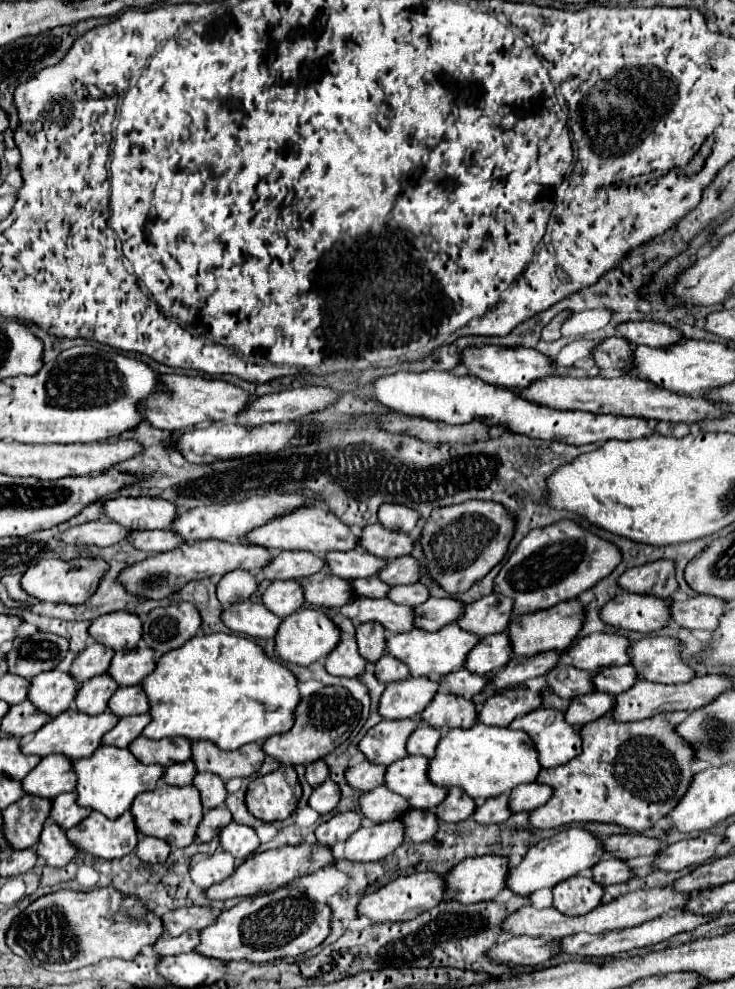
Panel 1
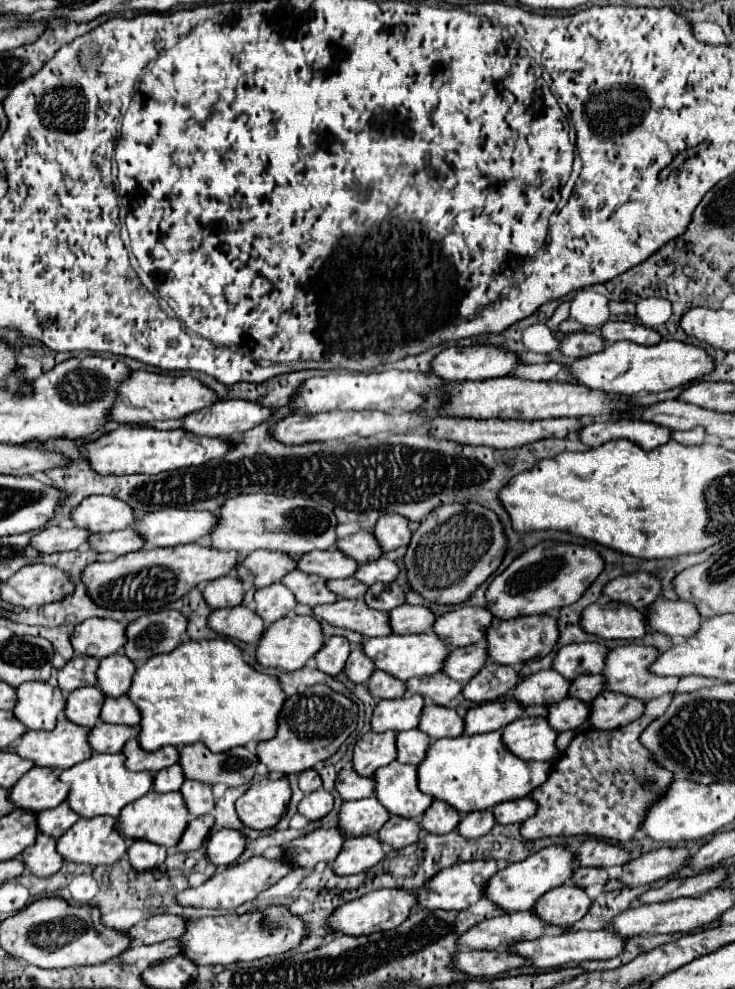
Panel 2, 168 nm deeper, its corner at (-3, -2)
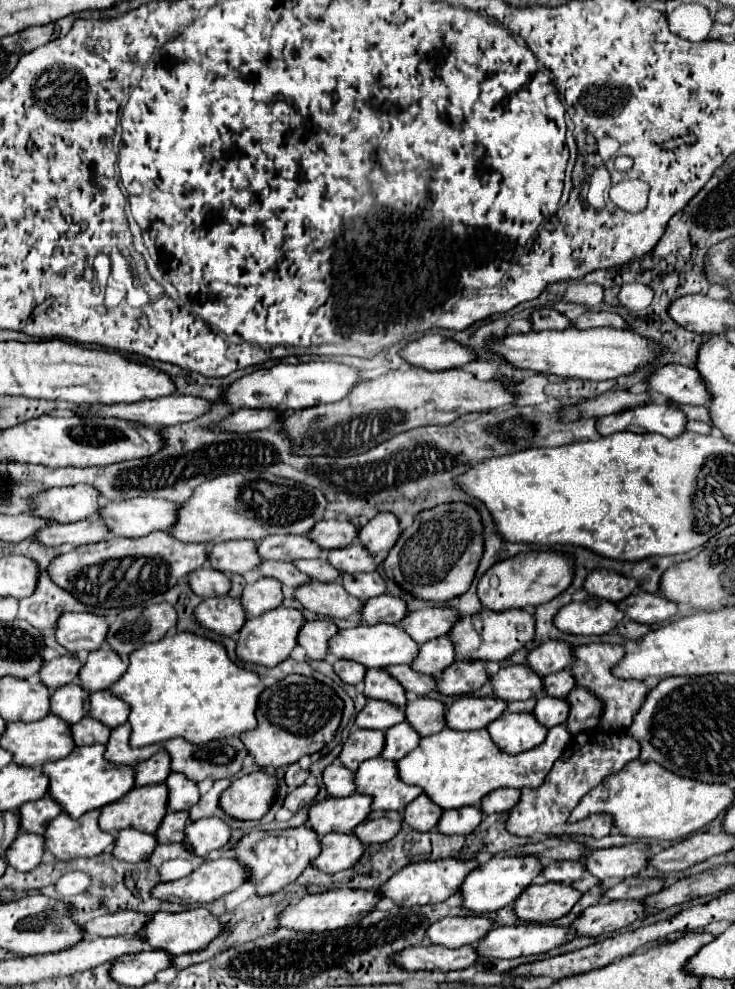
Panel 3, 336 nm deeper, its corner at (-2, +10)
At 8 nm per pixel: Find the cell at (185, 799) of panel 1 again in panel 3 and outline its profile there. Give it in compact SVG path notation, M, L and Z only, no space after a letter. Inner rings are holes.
M167 784L133 788L121 800L101 808L99 826L111 834L117 834L117 830L123 828L137 828L155 834L167 812L167 800Z

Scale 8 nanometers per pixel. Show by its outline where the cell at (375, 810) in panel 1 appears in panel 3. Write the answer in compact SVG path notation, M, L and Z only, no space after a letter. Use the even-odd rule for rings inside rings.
M359 792L345 798L331 796L311 806L307 824L319 836L329 832L353 832L353 828L369 816L371 802L371 796L361 796Z

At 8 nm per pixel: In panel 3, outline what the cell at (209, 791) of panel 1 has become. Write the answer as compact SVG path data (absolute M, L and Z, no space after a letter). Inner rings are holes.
M171 774L167 778L169 788L169 808L171 810L189 810L199 802L199 788L193 780L181 774Z

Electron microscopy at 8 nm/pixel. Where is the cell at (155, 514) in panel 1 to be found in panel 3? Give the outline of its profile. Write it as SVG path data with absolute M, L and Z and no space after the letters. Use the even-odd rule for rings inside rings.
M77 484L67 488L49 488L47 492L41 492L35 498L35 516L43 516L57 522L77 522L93 518L99 510L101 494L95 492L95 488L89 488L89 484Z

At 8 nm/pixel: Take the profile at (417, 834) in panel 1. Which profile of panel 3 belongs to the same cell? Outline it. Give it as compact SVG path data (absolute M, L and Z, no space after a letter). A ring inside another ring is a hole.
M371 812L369 818L361 822L353 832L367 844L387 842L401 832L401 812Z

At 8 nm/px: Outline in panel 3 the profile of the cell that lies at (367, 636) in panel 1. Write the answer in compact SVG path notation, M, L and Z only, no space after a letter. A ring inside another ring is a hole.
M335 660L333 668L337 672L337 676L347 682L347 684L359 684L367 672L367 668L361 668L361 664L353 664L353 660Z

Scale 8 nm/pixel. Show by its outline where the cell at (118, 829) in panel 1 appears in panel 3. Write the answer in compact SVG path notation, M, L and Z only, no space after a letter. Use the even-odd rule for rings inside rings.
M85 812L85 816L77 820L59 814L47 826L45 850L49 850L57 860L73 860L81 856L91 858L111 850L115 836L103 832L97 820L99 812Z

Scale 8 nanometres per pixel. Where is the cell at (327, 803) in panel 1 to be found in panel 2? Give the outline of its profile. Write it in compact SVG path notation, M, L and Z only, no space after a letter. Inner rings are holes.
M318 790L300 800L298 812L308 820L320 820L332 810L332 804L334 804L334 796L326 790Z

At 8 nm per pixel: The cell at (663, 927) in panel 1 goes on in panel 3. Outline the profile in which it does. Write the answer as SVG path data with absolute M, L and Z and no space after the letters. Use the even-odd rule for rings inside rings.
M519 924L497 926L483 940L477 942L479 956L489 958L519 958L533 954L547 954L549 950L573 942L577 932L557 924Z

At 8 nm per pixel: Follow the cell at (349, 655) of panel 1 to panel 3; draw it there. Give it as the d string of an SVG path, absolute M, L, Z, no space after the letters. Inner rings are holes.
M315 620L305 622L303 632L297 642L307 650L307 658L311 660L327 660L329 656L329 640L339 632L339 628L331 620Z

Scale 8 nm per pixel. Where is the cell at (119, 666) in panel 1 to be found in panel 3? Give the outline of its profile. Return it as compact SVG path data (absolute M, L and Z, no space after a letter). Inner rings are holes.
M103 646L95 652L89 652L85 666L79 672L79 684L89 692L105 690L115 684L127 668L127 658L117 656L109 646Z

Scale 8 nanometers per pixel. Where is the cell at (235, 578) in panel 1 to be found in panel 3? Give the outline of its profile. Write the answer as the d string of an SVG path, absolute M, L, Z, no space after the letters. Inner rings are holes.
M207 566L189 574L189 586L197 596L211 598L225 596L231 590L231 580L223 572Z

